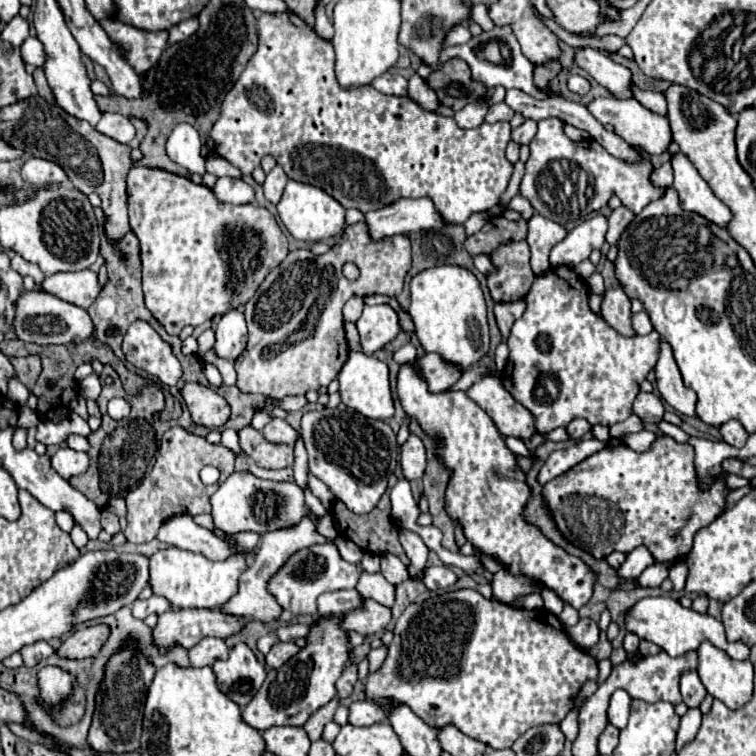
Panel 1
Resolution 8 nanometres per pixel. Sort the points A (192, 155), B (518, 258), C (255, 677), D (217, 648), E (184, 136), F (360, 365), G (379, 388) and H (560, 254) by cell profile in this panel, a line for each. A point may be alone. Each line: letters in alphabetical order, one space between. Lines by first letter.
A E
B
C
D
F G
H

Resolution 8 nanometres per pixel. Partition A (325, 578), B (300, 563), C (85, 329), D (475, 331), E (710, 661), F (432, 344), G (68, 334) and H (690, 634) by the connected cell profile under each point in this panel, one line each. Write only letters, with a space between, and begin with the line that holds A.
A B
C G
D F
E
H

